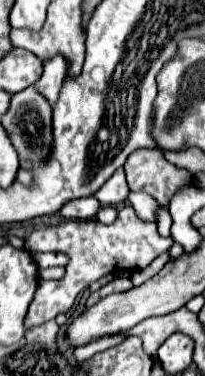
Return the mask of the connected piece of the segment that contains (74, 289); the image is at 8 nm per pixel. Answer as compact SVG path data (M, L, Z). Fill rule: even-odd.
M126 206L118 212L118 218L110 224L110 226L104 226L100 224L98 220L68 220L68 222L62 222L62 224L56 224L56 226L50 226L50 228L44 228L44 230L36 230L30 234L30 238L26 240L26 250L50 250L50 252L62 252L68 256L68 264L66 264L66 274L60 278L60 280L40 280L38 282L38 290L36 290L36 298L32 300L30 308L28 308L28 314L26 314L26 320L24 320L24 326L26 328L34 328L38 324L44 324L46 320L54 320L58 314L62 312L68 312L78 296L80 290L84 290L92 280L98 280L106 274L120 274L120 272L134 272L134 270L140 270L144 266L148 266L158 254L162 254L164 250L168 250L170 246L174 244L172 238L164 238L158 234L158 228L154 222L142 222L132 206Z

